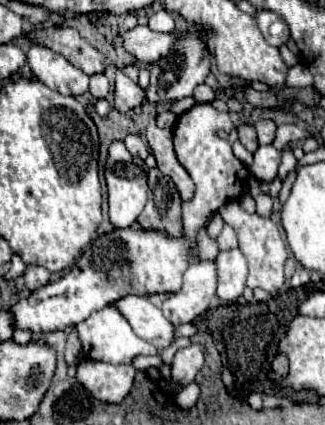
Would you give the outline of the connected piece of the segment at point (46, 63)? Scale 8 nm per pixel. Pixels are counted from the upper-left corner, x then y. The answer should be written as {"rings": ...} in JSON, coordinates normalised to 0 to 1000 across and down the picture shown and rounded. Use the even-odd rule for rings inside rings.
{"rings":[[[98,106],[80,139],[111,186],[154,209],[228,228],[246,228],[258,214],[271,214],[271,176],[215,153],[191,129],[123,106]]]}

